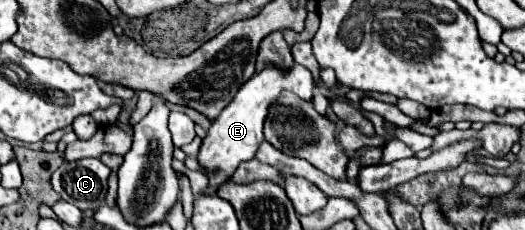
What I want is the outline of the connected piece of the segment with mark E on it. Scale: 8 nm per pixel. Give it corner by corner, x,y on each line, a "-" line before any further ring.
294,63
290,69
280,69
276,65
266,65
262,71
254,73
248,83
244,83
236,97
230,101
230,105
212,121
204,141
202,141
202,147
200,147
200,153
198,153
198,161
204,169
208,171
218,171
216,175
208,175
210,179
210,187
206,193
216,193
216,189
234,173
234,169
242,163
242,161
248,161
256,155
260,143
264,141
262,139
262,125
266,121
266,115
268,115
268,109
272,103
276,103
276,99
284,93
284,91
292,91
294,95
298,95
300,99
304,101
310,101
312,99
312,89
314,89
314,79
312,79
312,73

